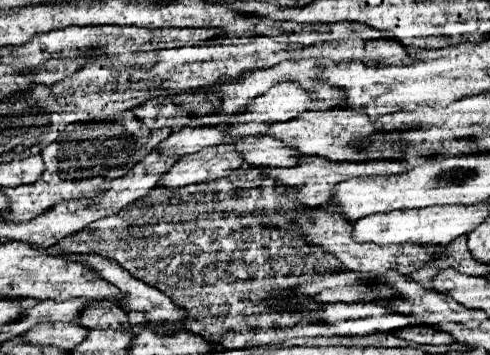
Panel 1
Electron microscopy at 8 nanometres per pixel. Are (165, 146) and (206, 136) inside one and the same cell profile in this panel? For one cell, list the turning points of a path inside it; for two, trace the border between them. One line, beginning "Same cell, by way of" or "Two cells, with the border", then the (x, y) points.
Same cell, by way of (186, 140)

